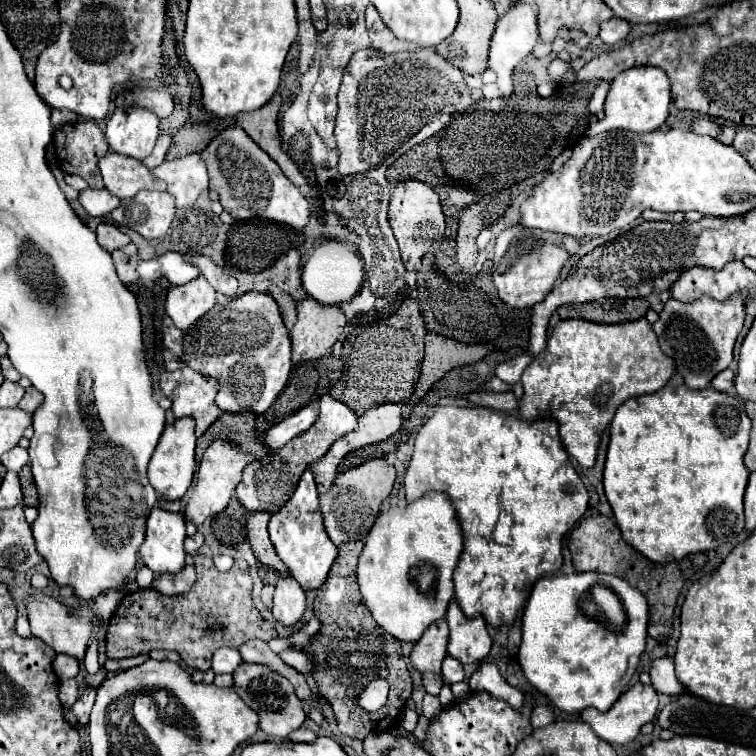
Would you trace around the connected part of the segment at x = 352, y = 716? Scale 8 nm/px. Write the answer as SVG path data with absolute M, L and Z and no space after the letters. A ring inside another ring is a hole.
M346 542L338 548L338 558L330 568L328 580L322 584L314 600L314 614L320 618L322 630L306 650L318 662L312 678L318 684L320 696L332 704L340 732L360 740L370 732L386 732L394 728L398 722L396 718L402 714L402 708L412 694L412 678L404 662L400 642L380 630L370 610L362 602L356 580L356 564L362 548L362 542ZM376 678L384 678L390 684L388 702L378 712L364 712L358 704L354 704L354 700L366 688L366 684Z

